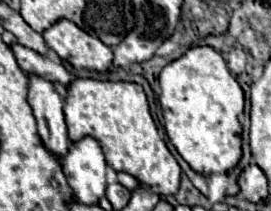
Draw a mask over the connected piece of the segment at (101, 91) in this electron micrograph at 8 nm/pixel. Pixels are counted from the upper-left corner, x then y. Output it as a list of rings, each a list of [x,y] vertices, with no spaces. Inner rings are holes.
[[[76,79],[68,87],[68,93],[64,115],[72,141],[78,141],[84,135],[96,137],[102,145],[106,163],[114,171],[134,175],[158,195],[176,195],[180,189],[182,169],[156,129],[142,85],[130,81]]]

